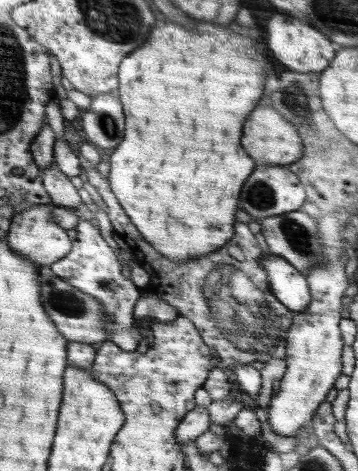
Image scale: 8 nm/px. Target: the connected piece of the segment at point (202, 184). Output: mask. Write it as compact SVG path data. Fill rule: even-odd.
M157 22L157 26L153 28L153 34L149 34L149 42L145 42L145 46L141 46L141 50L133 50L133 53L130 53L120 63L120 102L122 104L125 102L125 114L129 114L129 134L125 134L125 142L121 142L121 146L117 146L117 150L112 150L111 171L106 178L113 194L123 206L125 214L129 214L129 218L133 218L132 222L137 222L137 226L141 226L141 234L145 234L145 238L149 238L149 242L153 242L153 246L157 246L157 250L171 262L186 262L186 260L212 253L235 236L233 224L235 224L235 212L237 212L237 204L239 204L239 192L255 168L255 162L245 154L245 150L239 144L239 138L243 136L241 128L243 128L243 122L247 120L247 116L251 114L251 110L257 106L257 102L263 94L263 88L265 88L267 72L273 68L263 56L259 56L251 48L253 42L249 38L231 34L227 28L221 28L215 24L197 22L197 26L199 28L193 32L193 30L181 28L173 22Z

